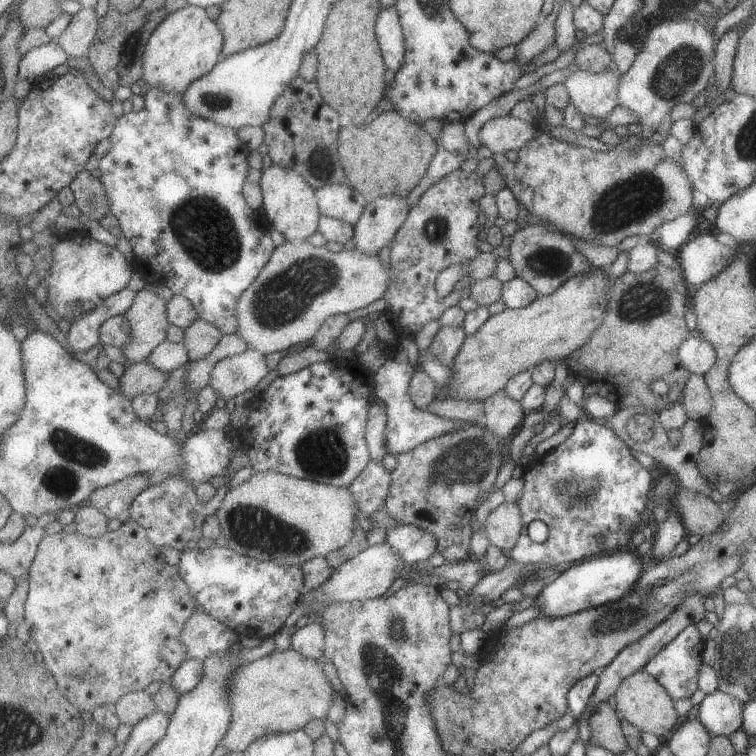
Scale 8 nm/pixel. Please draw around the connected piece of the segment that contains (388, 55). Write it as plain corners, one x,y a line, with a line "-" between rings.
395,6
381,8
376,18
375,31
386,68
397,72
403,60
404,38

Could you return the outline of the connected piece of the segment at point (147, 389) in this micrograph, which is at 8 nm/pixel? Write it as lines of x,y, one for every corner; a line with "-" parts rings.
147,361
126,367
119,380
119,390
130,399
139,394
159,395
169,380
169,373
155,368

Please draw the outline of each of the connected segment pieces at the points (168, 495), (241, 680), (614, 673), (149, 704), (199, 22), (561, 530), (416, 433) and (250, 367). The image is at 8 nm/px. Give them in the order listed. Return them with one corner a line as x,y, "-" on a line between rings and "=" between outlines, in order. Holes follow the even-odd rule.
172,474
167,475
163,484
159,484
159,486
151,485
141,492
139,496
135,497
130,508
130,513
133,520
137,520
143,528
147,528
151,542
153,542
155,546
159,546
159,548
162,548
162,546
169,546
183,552
188,546
193,545
197,540
204,538
205,521
210,516
213,516
213,514
216,514
219,508
221,508
223,500
225,500
227,494
229,494
229,485
230,484
227,483
219,487
217,489
217,496
215,496
213,500
201,502
199,496
197,496
197,492
195,492
196,485
194,483
187,479
183,480
183,478
179,478
179,476
173,476
=
295,648
291,650
275,650
252,663
239,666
229,682
229,704
233,712
231,728
228,735
221,740
220,746
225,746
229,753
242,754
259,738
265,738
272,734
288,733
304,729
312,720
323,720
327,718
331,706
333,706
334,690
329,676
323,672
323,663
316,659
307,658
=
689,594
683,598
683,602
661,622
653,630
650,630
647,634
638,638
635,642
628,644
615,655
615,658
609,662
605,668
598,671
598,682
593,690
592,695
589,697
589,702
587,702
587,708
583,710
583,714
577,718
579,721
577,723
578,736
577,739
581,741
584,745
587,745
590,739
590,728
589,728
589,716
591,712
595,710
595,706
600,702
605,702
609,697
613,697
619,684
622,680
625,680
628,676
631,676
637,670
642,669
648,660
651,660
652,656
655,656
656,652
659,652
663,646
665,646
669,641
674,639
674,636
683,630
687,625
690,624
690,618
692,622
697,623
701,618
704,618
706,611
703,609
703,602
705,598
701,598
699,594
=
147,690
130,692
116,704
116,713
121,722
132,727
157,711
156,700
=
187,6
172,12
155,30
144,54
143,82
165,92
184,94
191,83
208,75
223,58
225,37
218,22
211,20
205,7
=
583,417
574,424
571,434
554,449
544,455
538,456
530,464
517,471
523,480
523,490
516,505
520,510
522,527
515,546
506,552
510,562
537,563
543,567
557,566
557,564
587,560
592,556
601,556
616,550
626,549
631,542
631,533
643,524
641,514
645,510
647,492
651,484
649,469
643,467
631,452
615,436
609,426
604,426
600,421
-
565,482
567,493
557,490
555,484
-
532,520
541,520
548,528
548,537
542,543
531,541
527,536
526,527
-
597,536
603,540
597,542
=
403,338
397,342
397,350
385,359
385,362
373,373
372,396
382,401
386,408
385,424
385,454
397,456
415,448
418,444
437,438
443,432
455,432
463,421
449,420
435,413
429,413
415,408
409,395
409,380
416,370
419,354
415,341
411,338
=
249,349
238,355
228,356
217,363
211,374
210,386
224,400
240,399
269,374
265,354

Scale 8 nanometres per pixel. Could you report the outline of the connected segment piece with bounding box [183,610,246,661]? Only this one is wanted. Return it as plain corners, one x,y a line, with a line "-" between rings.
205,610
193,614
183,630
183,644
189,652
189,657
200,661
212,654
224,652
239,641
246,640

